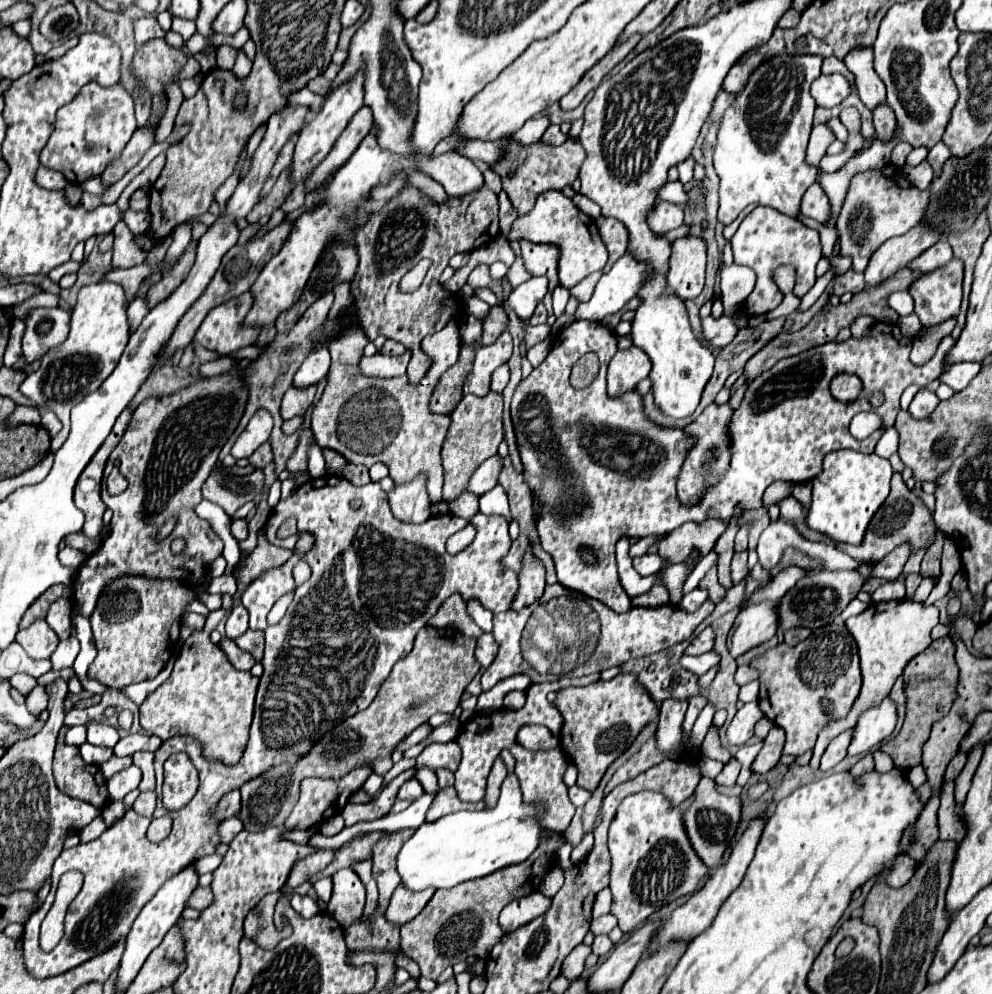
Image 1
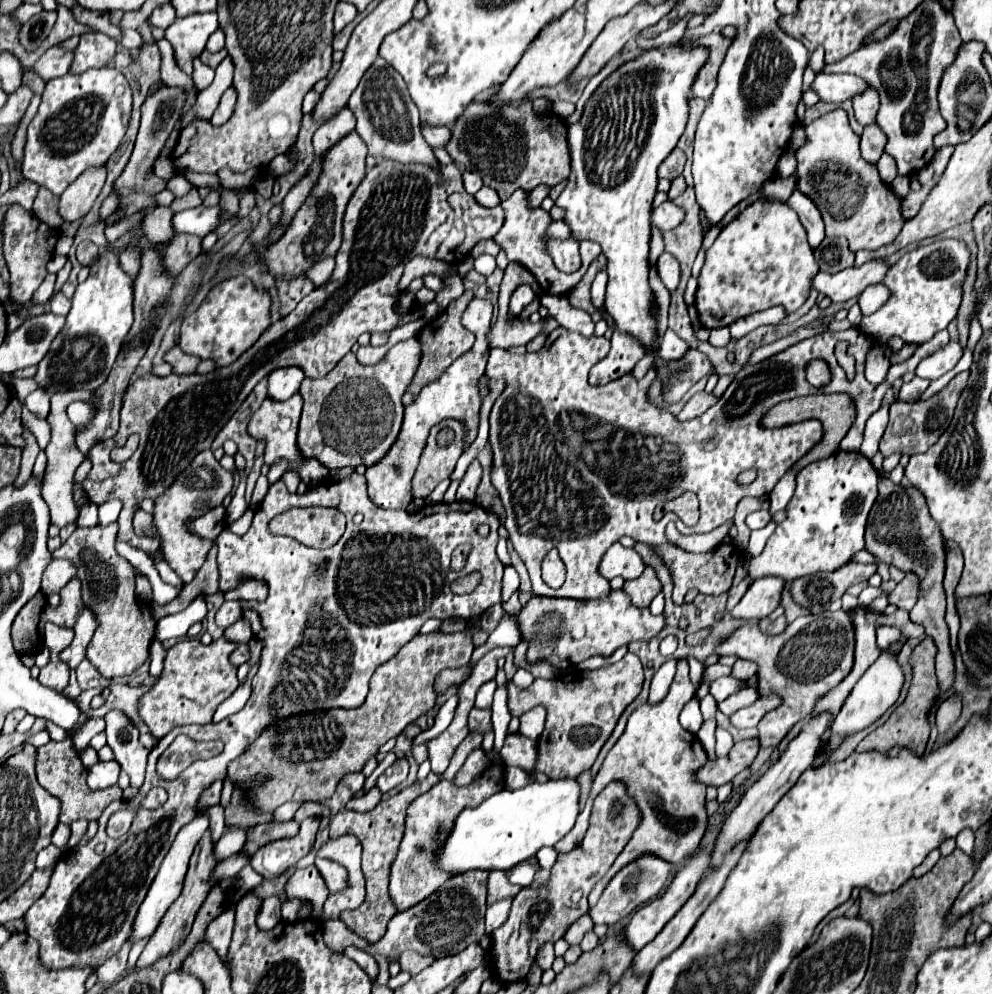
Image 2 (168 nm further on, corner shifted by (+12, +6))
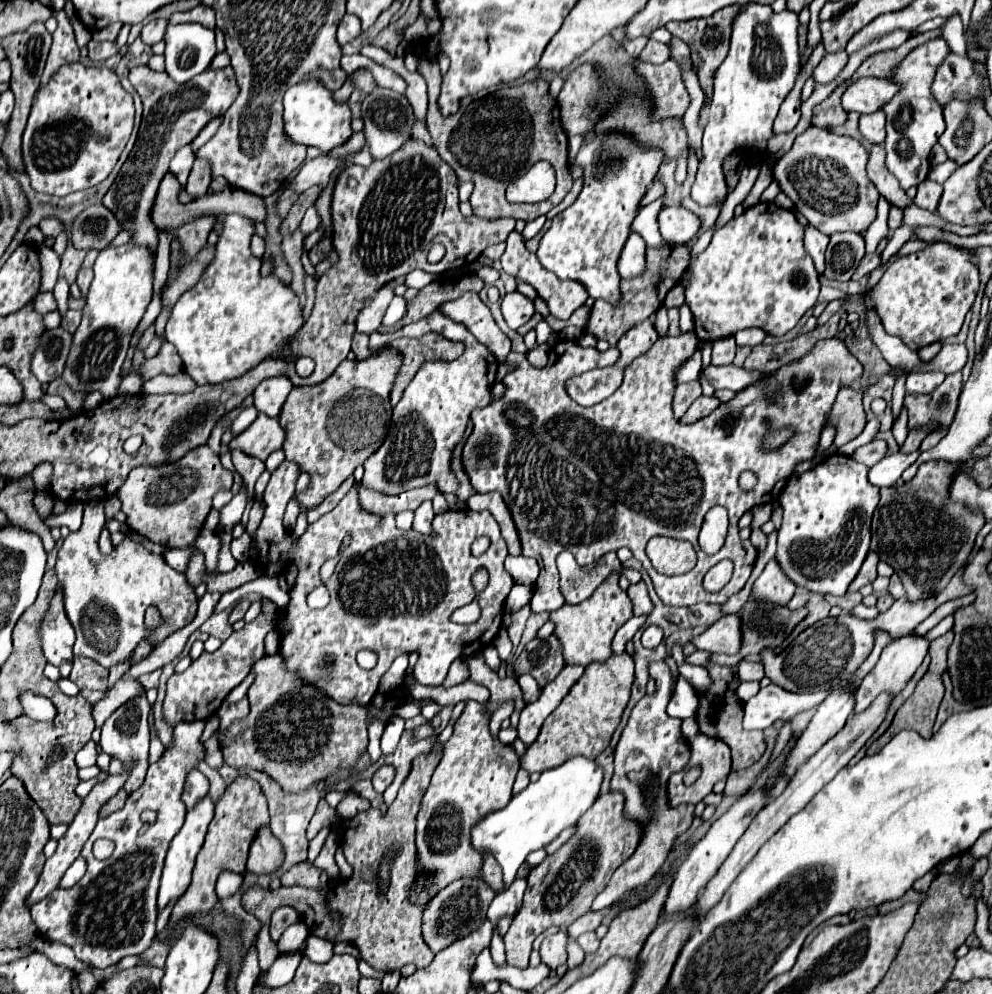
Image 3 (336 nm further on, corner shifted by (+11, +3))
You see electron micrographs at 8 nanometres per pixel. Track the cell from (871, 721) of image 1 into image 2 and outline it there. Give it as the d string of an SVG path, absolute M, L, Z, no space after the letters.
M884 651L876 659L876 663L868 669L868 673L864 673L860 681L854 685L854 689L850 691L844 707L840 709L840 713L836 715L832 723L832 731L840 735L852 735L872 725L878 717L882 717L898 701L902 685L904 685L904 671L902 671L902 665L898 663L898 657L892 651Z

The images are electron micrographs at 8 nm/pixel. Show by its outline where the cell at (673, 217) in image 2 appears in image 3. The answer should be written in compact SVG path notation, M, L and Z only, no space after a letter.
M669 206L659 212L659 230L667 244L687 242L697 234L699 226L699 218L683 206Z

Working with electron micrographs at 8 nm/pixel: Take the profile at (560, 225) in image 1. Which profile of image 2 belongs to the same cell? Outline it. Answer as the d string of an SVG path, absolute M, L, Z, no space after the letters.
M514 191L512 197L504 203L500 203L504 213L506 213L506 221L500 229L500 233L496 233L494 241L502 247L502 251L506 253L508 257L508 263L518 263L522 265L524 269L528 269L536 281L540 283L542 291L548 293L548 295L560 295L560 297L566 297L576 285L578 281L584 277L584 273L588 271L590 263L602 253L600 251L600 245L592 243L592 241L584 241L584 245L580 245L580 253L582 253L582 267L574 273L560 273L554 265L552 265L552 259L548 257L548 253L544 253L544 241L554 235L554 237L568 237L568 227L562 223L562 221L552 221L550 215L542 209L528 209L528 193L524 191Z

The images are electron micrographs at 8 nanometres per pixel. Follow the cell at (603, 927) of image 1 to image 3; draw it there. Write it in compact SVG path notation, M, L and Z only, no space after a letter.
M565 930L547 936L541 944L541 962L549 964L553 970L559 964L565 964L567 960L567 944L569 944L569 934Z

